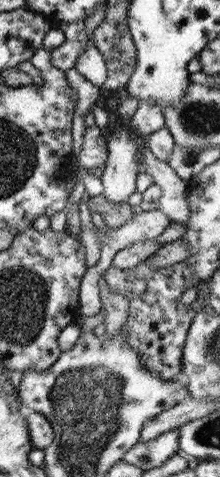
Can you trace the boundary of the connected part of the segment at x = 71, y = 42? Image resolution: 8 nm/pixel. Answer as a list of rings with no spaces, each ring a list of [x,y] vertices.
[[[84,20],[60,22],[59,31],[63,33],[64,41],[59,46],[49,50],[49,62],[53,67],[64,72],[74,65],[74,61],[86,46]]]

